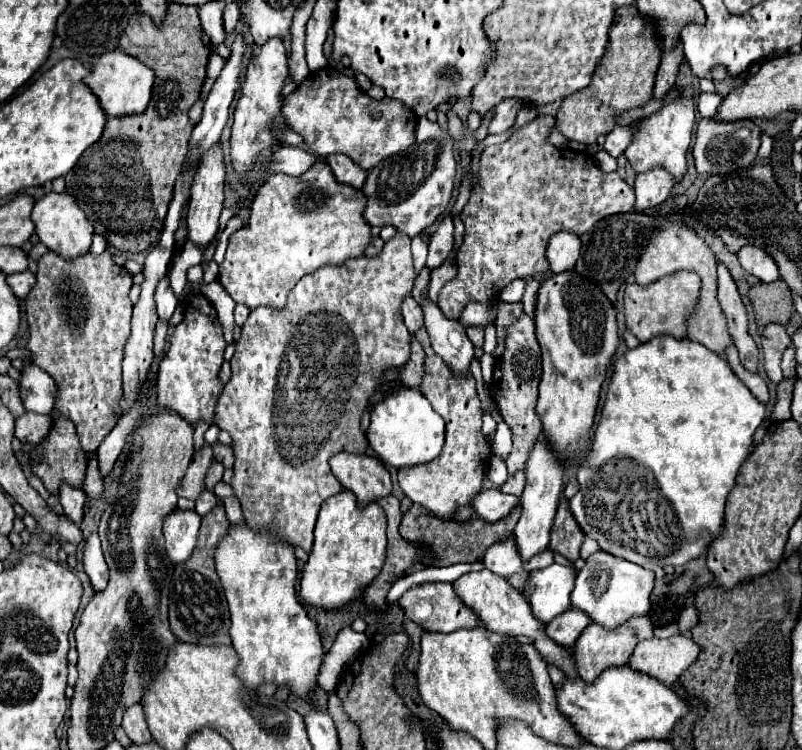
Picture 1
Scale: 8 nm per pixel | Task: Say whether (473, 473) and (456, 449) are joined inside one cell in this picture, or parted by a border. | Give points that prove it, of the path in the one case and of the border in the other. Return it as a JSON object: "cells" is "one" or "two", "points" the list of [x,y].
{"cells":"one","points":[[463,463]]}

